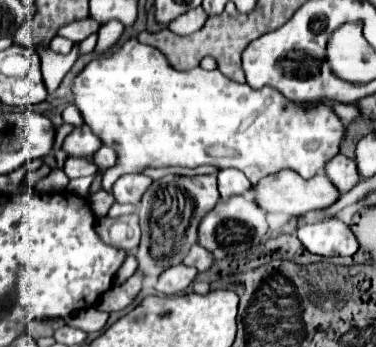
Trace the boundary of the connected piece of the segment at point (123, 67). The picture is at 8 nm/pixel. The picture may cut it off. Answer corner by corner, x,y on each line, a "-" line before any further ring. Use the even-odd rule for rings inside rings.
136,37
128,39
112,55
90,61
74,79
72,89
72,103
80,109
84,123
118,155
116,165
104,171
102,189
106,191
110,191
120,175
144,171
146,167
238,167
252,185
270,173
290,167
308,179
320,173
326,161
340,151
340,143
346,135
346,127
328,99
308,101
308,107
304,107
284,97
274,87
252,89
248,83
228,79
218,69
206,71
194,67
190,71
176,71
158,49
140,43

